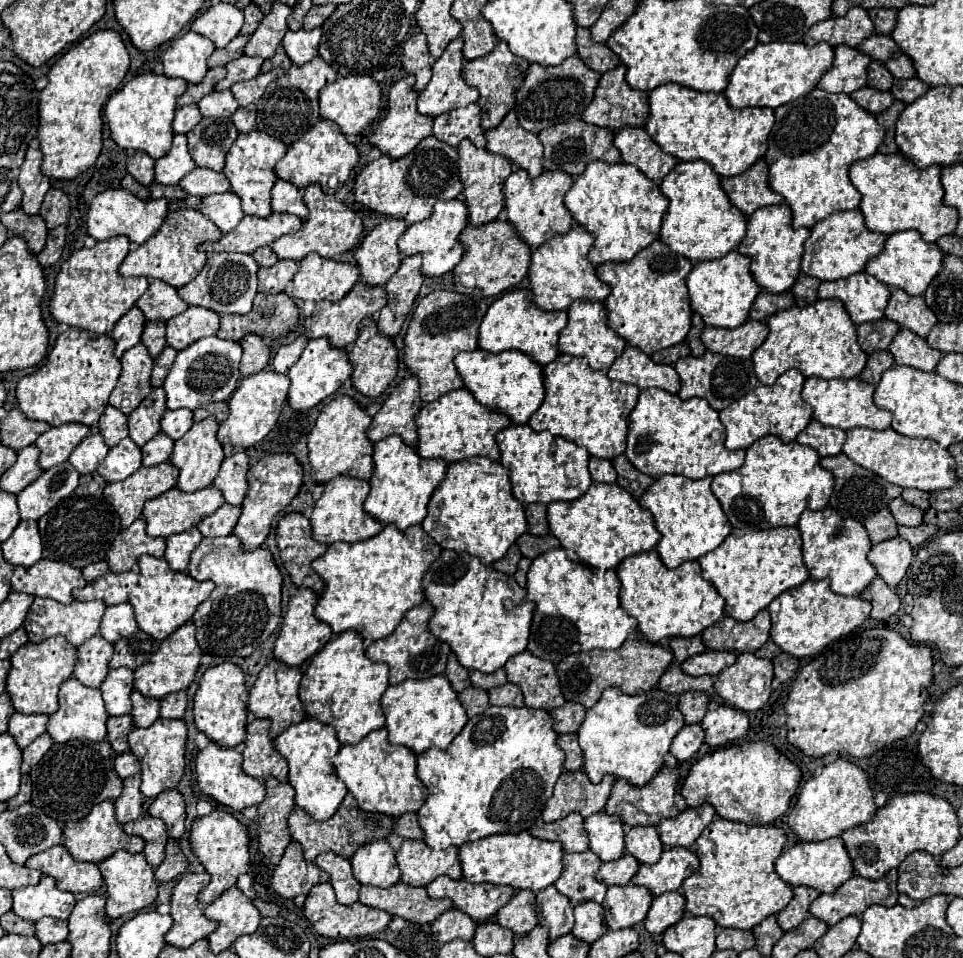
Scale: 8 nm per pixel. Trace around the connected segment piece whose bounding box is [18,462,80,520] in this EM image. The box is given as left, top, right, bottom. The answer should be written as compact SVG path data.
M70 462L44 470L44 474L18 494L22 520L38 520L78 486L80 474Z

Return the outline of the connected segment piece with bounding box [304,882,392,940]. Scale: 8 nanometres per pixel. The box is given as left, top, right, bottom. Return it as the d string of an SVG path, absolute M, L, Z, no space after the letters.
M330 882L318 884L318 886L314 886L310 890L310 894L306 898L306 904L304 904L304 914L312 922L312 926L316 928L318 934L328 936L328 938L334 938L334 940L344 940L344 938L350 940L350 938L362 938L362 936L372 936L372 934L384 932L386 926L392 920L392 916L388 912L378 910L378 908L364 906L360 902L354 902L350 906L338 904L336 894L334 894L334 888L332 888Z

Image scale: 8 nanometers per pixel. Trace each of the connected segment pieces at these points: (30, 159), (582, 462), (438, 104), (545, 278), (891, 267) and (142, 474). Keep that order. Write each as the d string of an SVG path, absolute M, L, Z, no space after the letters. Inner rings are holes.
M30 148L26 152L26 160L20 166L20 174L18 174L18 184L24 190L22 210L26 214L38 214L42 206L42 198L52 186L52 180L46 174L42 174L40 166L42 166L42 152Z
M514 424L504 428L496 436L500 444L500 464L510 470L510 482L514 496L522 500L576 500L592 484L588 470L590 454L586 448L574 442L552 436L550 432L534 432L528 424Z
M462 36L454 38L444 54L436 60L432 68L430 84L420 92L418 112L428 116L440 116L454 108L462 108L466 104L478 102L480 94L476 88L468 86L462 78Z
M576 224L568 234L554 236L546 244L532 252L532 264L528 270L534 302L544 310L566 310L576 300L602 302L610 294L610 286L596 276L596 266L588 260L590 248L594 246L594 234L584 226Z
M904 230L896 232L886 238L886 246L882 254L868 260L866 272L880 280L882 284L888 284L890 288L902 288L910 292L910 296L920 296L928 288L928 284L938 276L938 272L944 268L944 254L936 244L924 242L922 234L918 230Z
M164 462L150 468L142 466L126 480L108 484L104 488L104 496L118 512L122 528L128 528L136 518L142 516L142 508L150 498L156 498L174 488L178 474L180 472L174 464Z

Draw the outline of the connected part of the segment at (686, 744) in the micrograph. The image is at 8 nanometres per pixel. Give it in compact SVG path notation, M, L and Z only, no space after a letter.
M702 724L684 726L674 738L674 744L670 746L670 754L674 754L680 762L690 760L700 750L702 742L704 742L704 728L702 728Z

